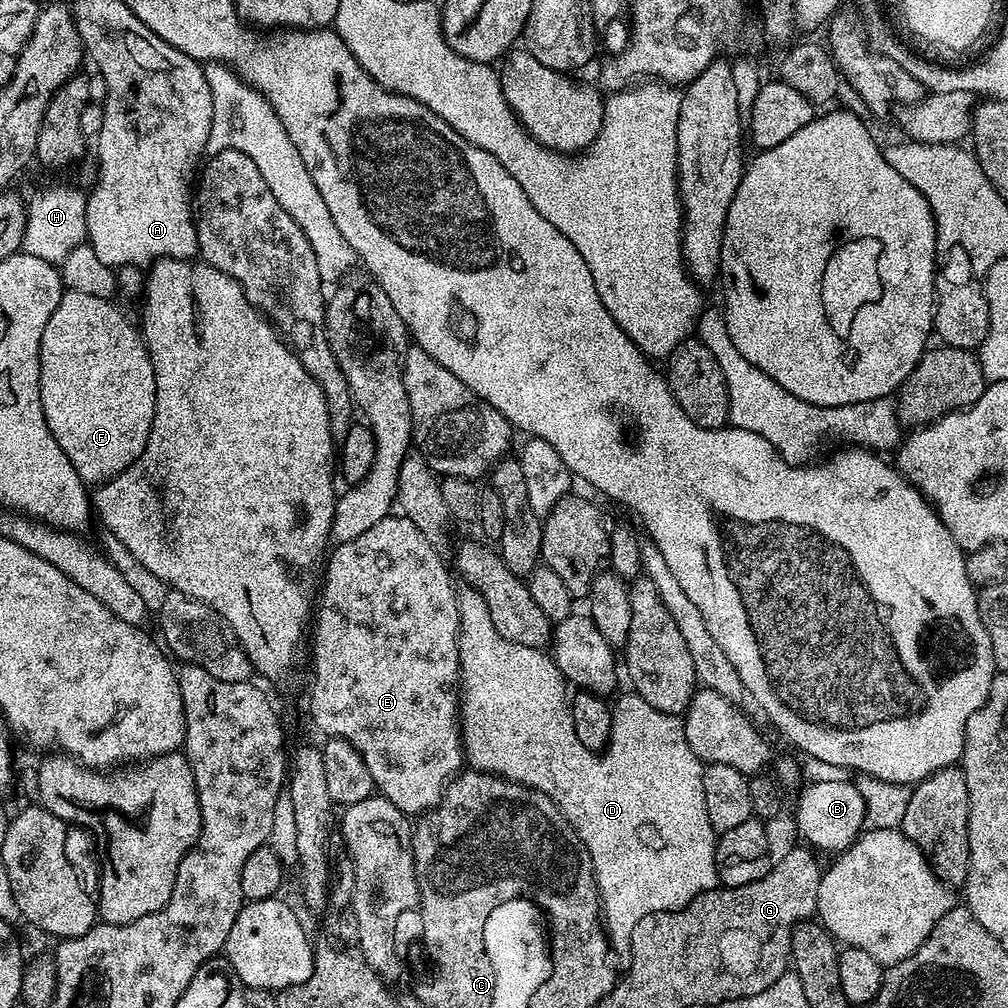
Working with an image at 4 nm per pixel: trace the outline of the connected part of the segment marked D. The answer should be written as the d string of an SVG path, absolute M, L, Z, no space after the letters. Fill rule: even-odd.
M464 586L456 593L458 602L458 618L460 619L460 637L458 638L458 654L460 655L460 683L458 685L458 720L462 725L462 736L466 741L466 752L477 769L490 772L494 776L503 776L516 784L524 784L528 788L546 794L560 808L564 817L572 823L572 829L579 836L581 845L592 859L592 869L596 875L596 889L600 892L600 911L604 921L604 931L608 933L608 942L612 945L617 957L629 955L628 947L634 934L634 926L646 918L646 914L655 912L673 912L676 908L684 908L699 892L710 892L717 887L716 875L716 841L718 833L710 826L710 818L706 818L706 798L702 794L702 774L705 765L690 750L690 742L686 742L684 721L680 716L671 716L662 710L654 710L650 702L646 702L635 691L628 690L625 696L617 695L612 710L612 737L603 754L591 752L582 742L578 742L578 734L574 734L574 718L570 707L569 693L564 693L566 681L558 670L556 661L547 651L530 646L522 646L518 642L510 642L510 638L502 638L498 630L494 630L494 622L490 622L490 610L486 610L486 602L476 589Z

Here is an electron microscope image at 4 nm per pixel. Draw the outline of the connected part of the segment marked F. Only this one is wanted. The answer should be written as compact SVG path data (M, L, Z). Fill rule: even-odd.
M65 291L42 332L39 394L47 428L86 484L107 483L133 464L145 448L156 405L153 363L137 327L135 330L107 297Z

